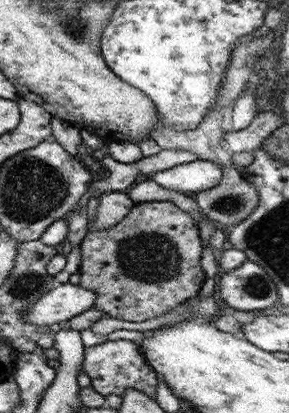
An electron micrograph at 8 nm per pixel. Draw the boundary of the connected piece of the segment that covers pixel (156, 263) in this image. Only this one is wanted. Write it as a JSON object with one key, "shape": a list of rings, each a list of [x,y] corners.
{"shape":[[[169,201],[137,203],[116,225],[106,229],[90,228],[80,244],[81,288],[97,292],[93,308],[99,308],[105,318],[121,318],[129,322],[143,322],[161,316],[177,305],[197,296],[205,274],[201,270],[201,237],[191,213]]]}

